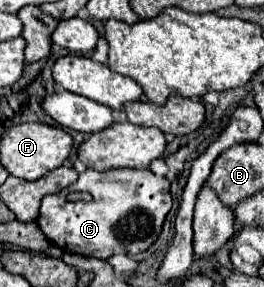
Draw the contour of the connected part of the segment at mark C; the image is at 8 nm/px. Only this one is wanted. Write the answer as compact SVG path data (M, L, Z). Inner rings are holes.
M86 169L84 173L80 173L76 183L66 187L66 191L46 195L46 199L42 199L40 217L36 223L44 231L44 235L62 251L66 251L66 247L68 247L68 253L96 257L96 259L110 259L116 253L136 255L136 253L146 251L158 239L164 219L170 209L172 209L170 183L164 177L156 177L150 169L122 169L122 171L104 171L104 173ZM72 191L88 191L92 195L92 201L90 203L84 203L84 201L72 203L66 199L66 195Z

